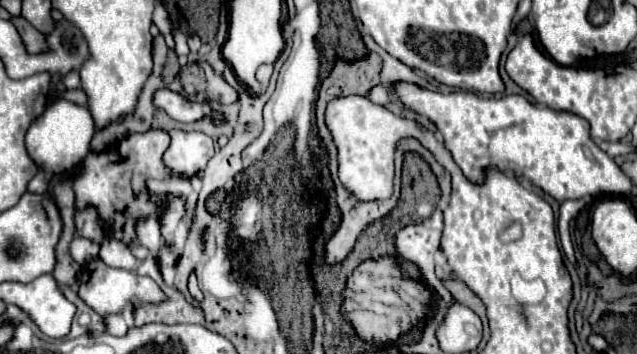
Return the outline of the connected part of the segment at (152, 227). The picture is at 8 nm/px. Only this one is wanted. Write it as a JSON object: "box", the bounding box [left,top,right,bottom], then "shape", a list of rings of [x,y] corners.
{"box":[135,217,161,253],"shape":[[[139,217],[137,223],[135,223],[135,233],[137,233],[137,241],[141,245],[145,245],[151,253],[159,253],[159,249],[161,249],[161,233],[159,233],[157,219]]]}

